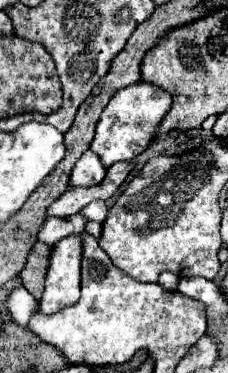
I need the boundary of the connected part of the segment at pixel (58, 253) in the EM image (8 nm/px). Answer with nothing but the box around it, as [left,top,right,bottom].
[40,235,80,315]

